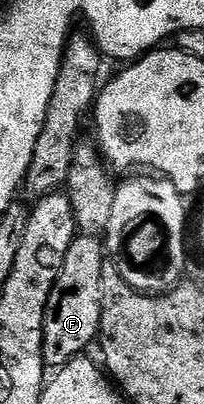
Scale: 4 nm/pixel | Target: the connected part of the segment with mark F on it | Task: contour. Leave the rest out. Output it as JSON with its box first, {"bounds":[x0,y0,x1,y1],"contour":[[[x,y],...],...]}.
{"bounds":[43,233,107,369],"contour":[[[88,233],[78,234],[71,249],[67,249],[67,257],[63,261],[63,269],[55,281],[55,289],[51,289],[51,297],[47,297],[47,309],[43,317],[43,357],[46,368],[58,369],[77,355],[84,355],[88,347],[98,342],[101,333],[101,278],[103,277],[103,261],[107,252],[98,236]]]}

